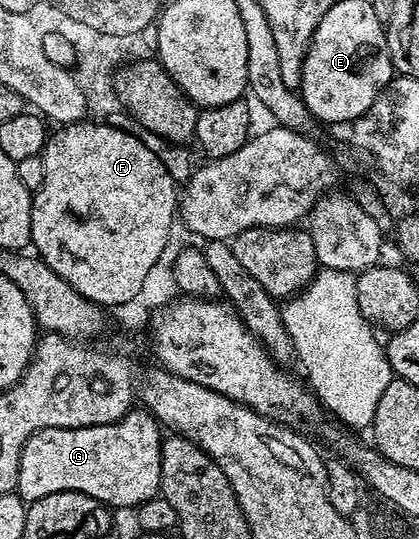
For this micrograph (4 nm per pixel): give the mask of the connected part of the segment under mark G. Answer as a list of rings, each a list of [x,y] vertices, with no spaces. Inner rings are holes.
[[[141,412],[125,413],[121,419],[113,421],[111,425],[80,427],[79,429],[42,429],[39,433],[33,433],[22,444],[22,454],[18,460],[16,490],[18,496],[29,503],[36,499],[44,499],[44,495],[72,491],[101,501],[103,505],[114,511],[117,509],[130,511],[142,501],[152,499],[159,492],[164,433],[149,412]]]

